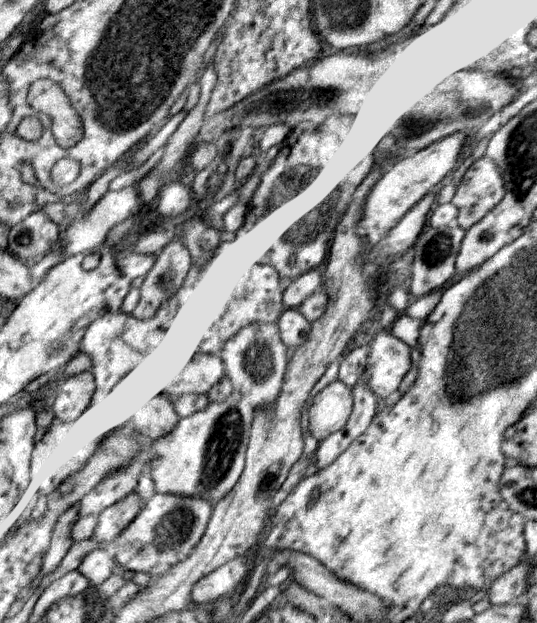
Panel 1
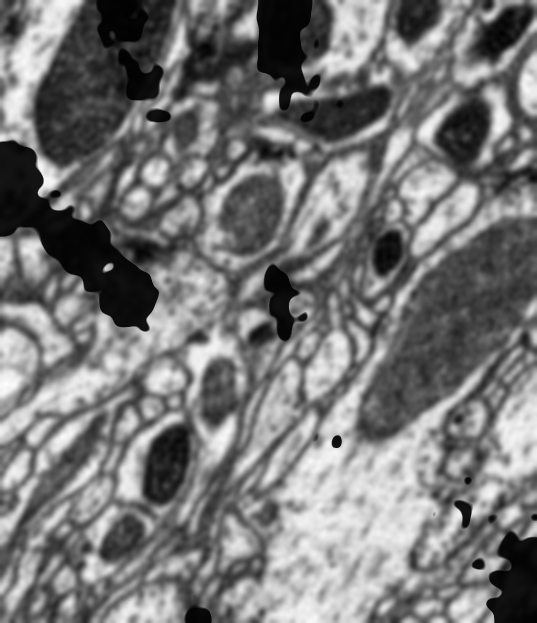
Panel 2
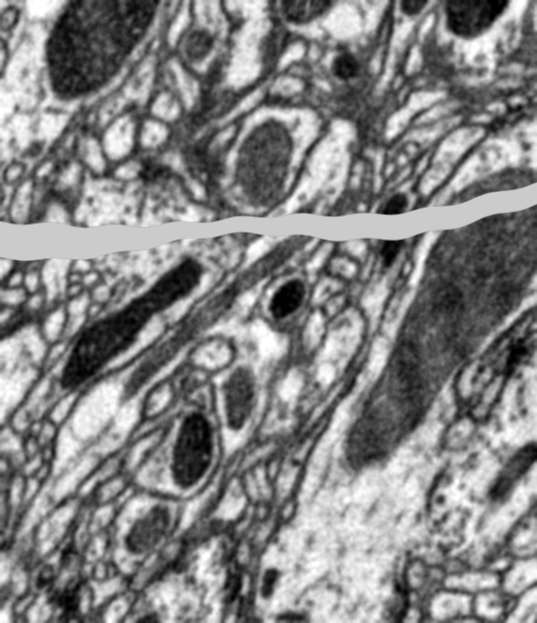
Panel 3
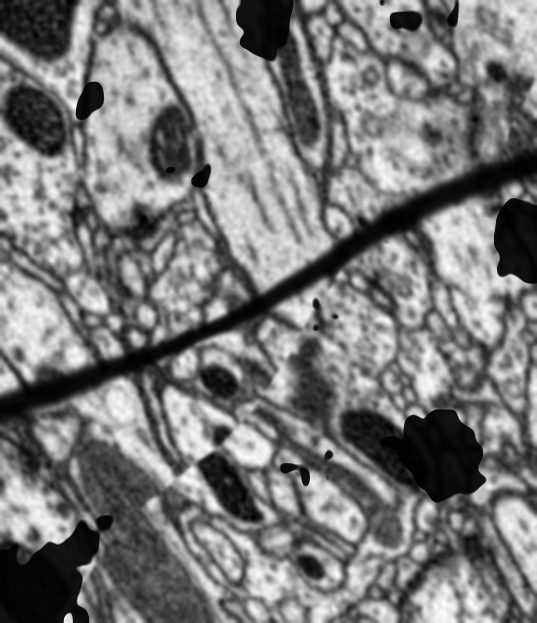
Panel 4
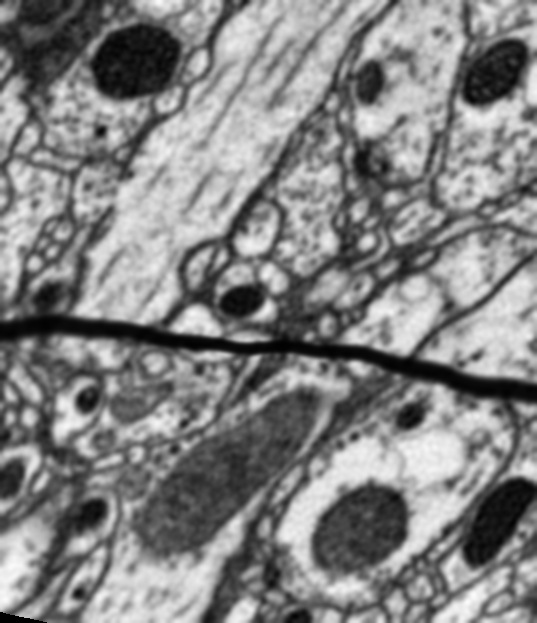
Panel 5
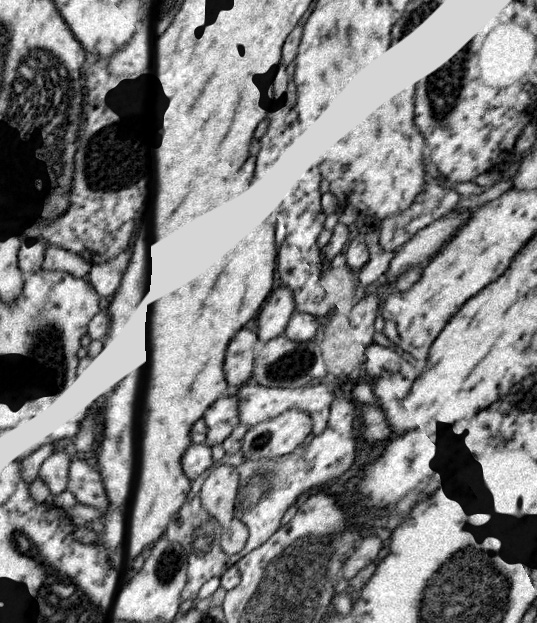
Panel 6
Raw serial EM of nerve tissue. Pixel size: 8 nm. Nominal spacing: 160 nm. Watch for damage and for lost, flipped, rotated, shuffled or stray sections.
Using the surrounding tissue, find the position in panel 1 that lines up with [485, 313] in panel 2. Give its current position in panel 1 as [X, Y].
[526, 326]

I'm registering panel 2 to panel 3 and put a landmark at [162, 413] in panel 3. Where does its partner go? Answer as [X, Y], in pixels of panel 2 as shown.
[127, 445]

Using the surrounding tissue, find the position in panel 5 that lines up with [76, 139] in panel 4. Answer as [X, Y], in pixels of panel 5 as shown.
[460, 78]

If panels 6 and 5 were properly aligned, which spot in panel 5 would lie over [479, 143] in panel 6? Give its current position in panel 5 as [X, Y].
[498, 164]

